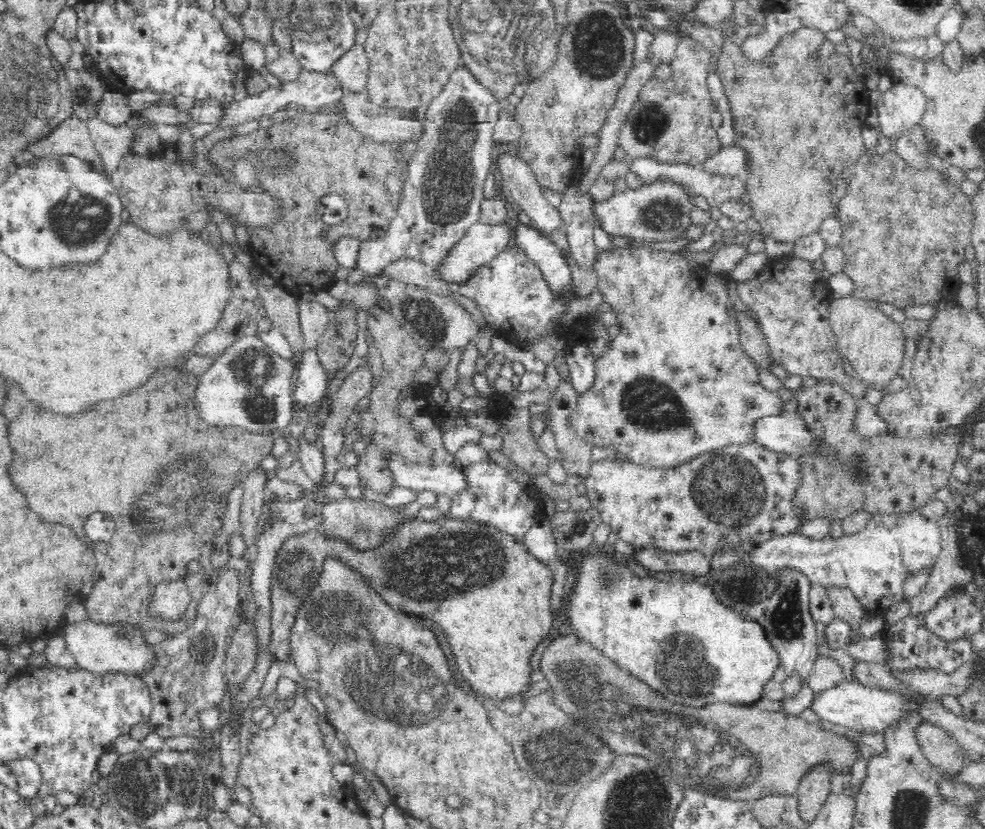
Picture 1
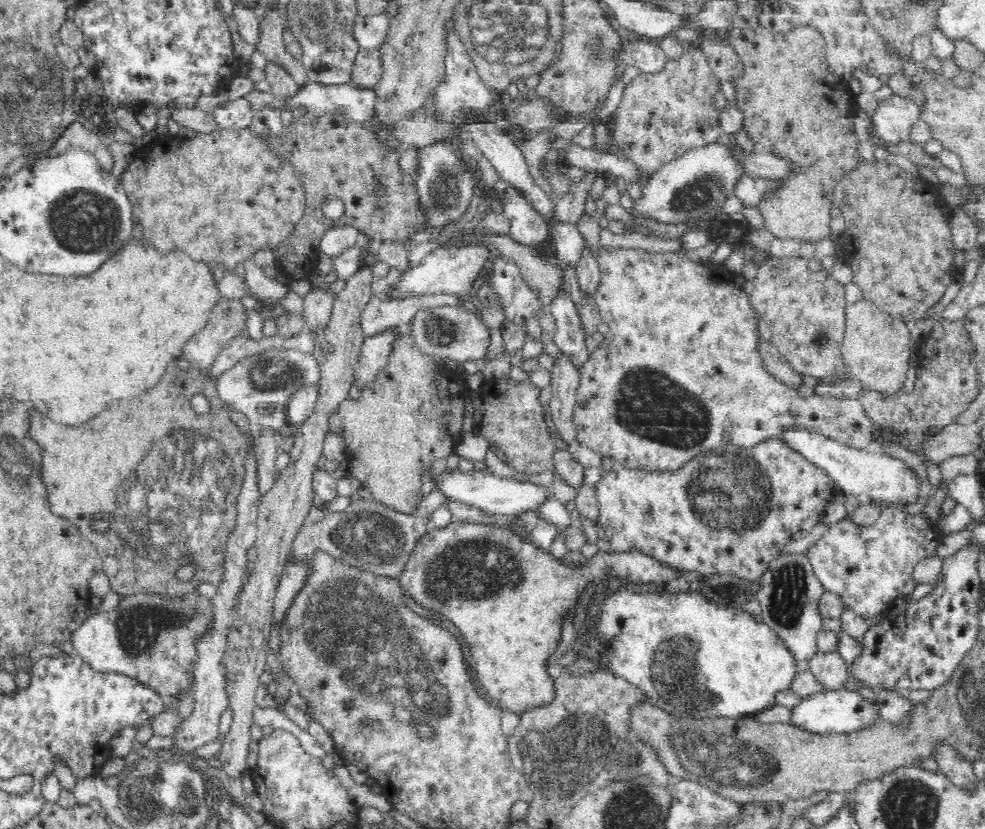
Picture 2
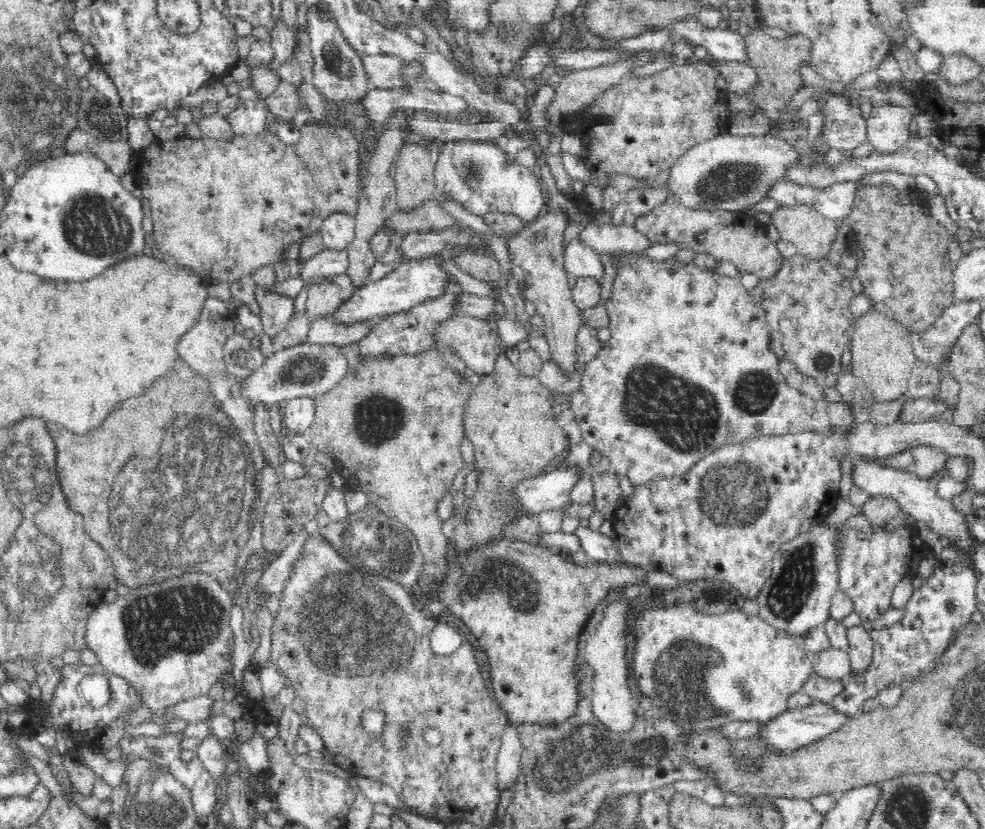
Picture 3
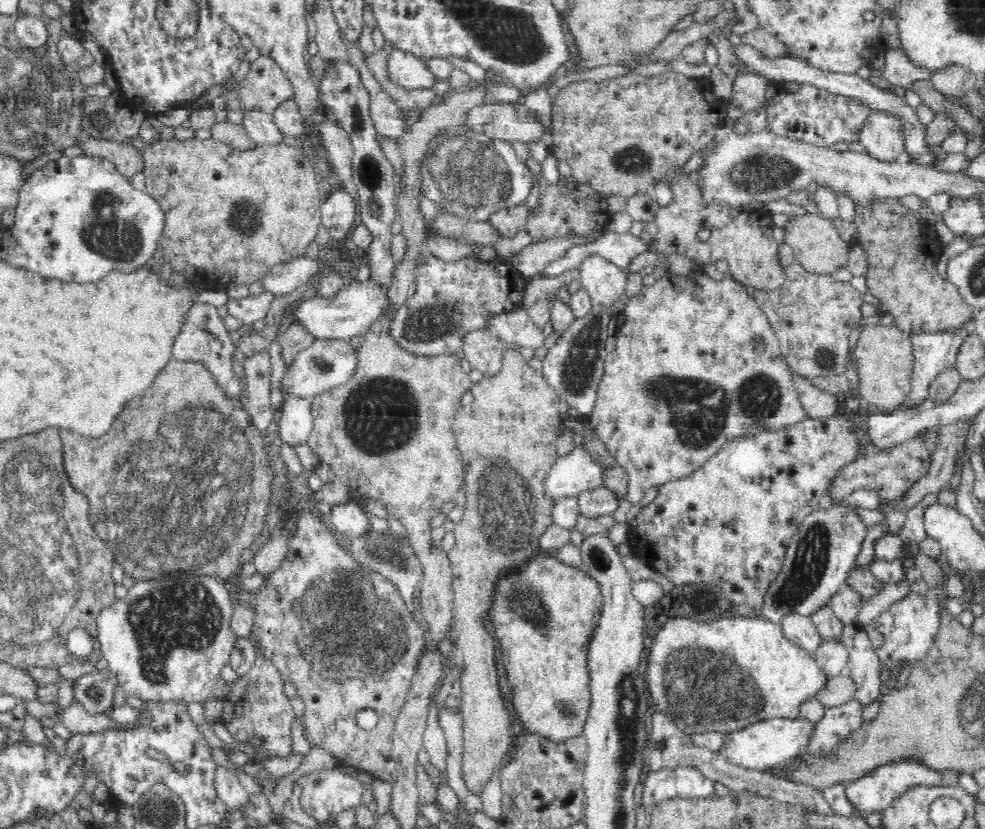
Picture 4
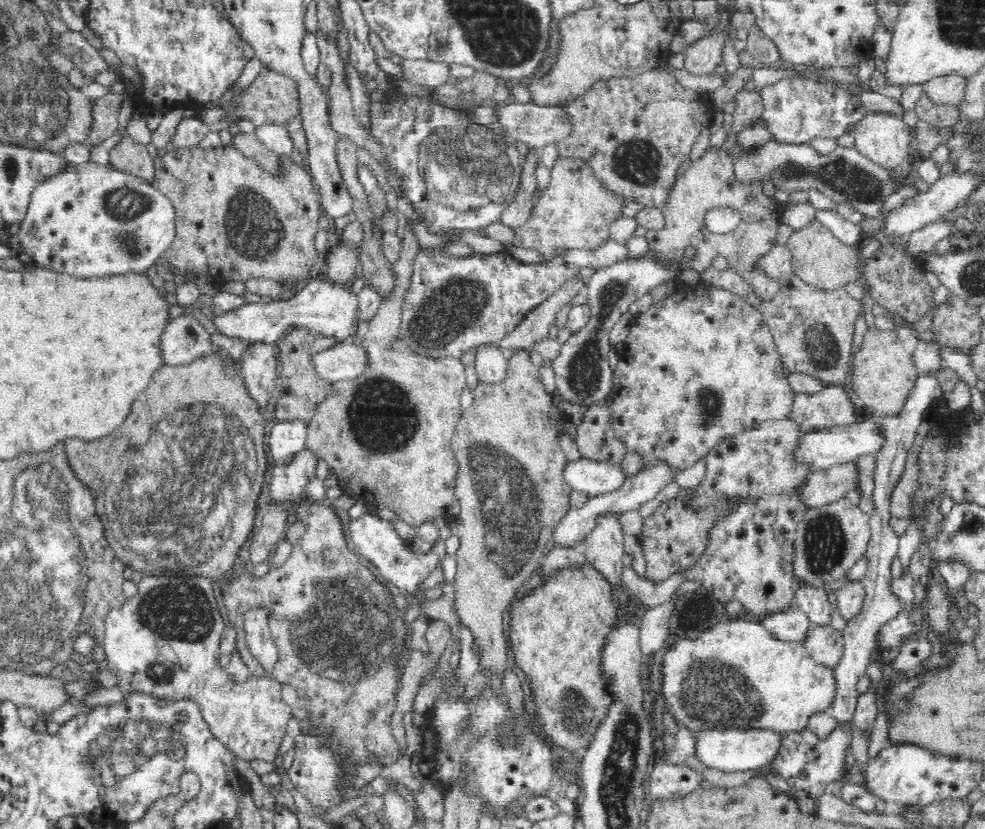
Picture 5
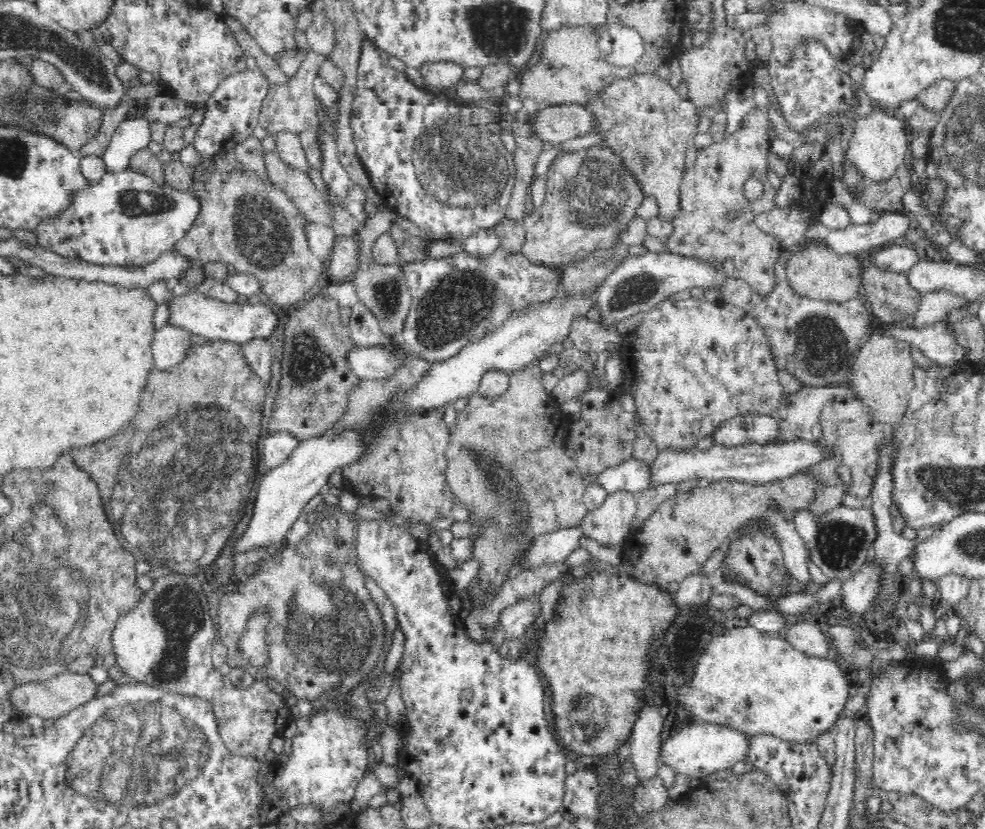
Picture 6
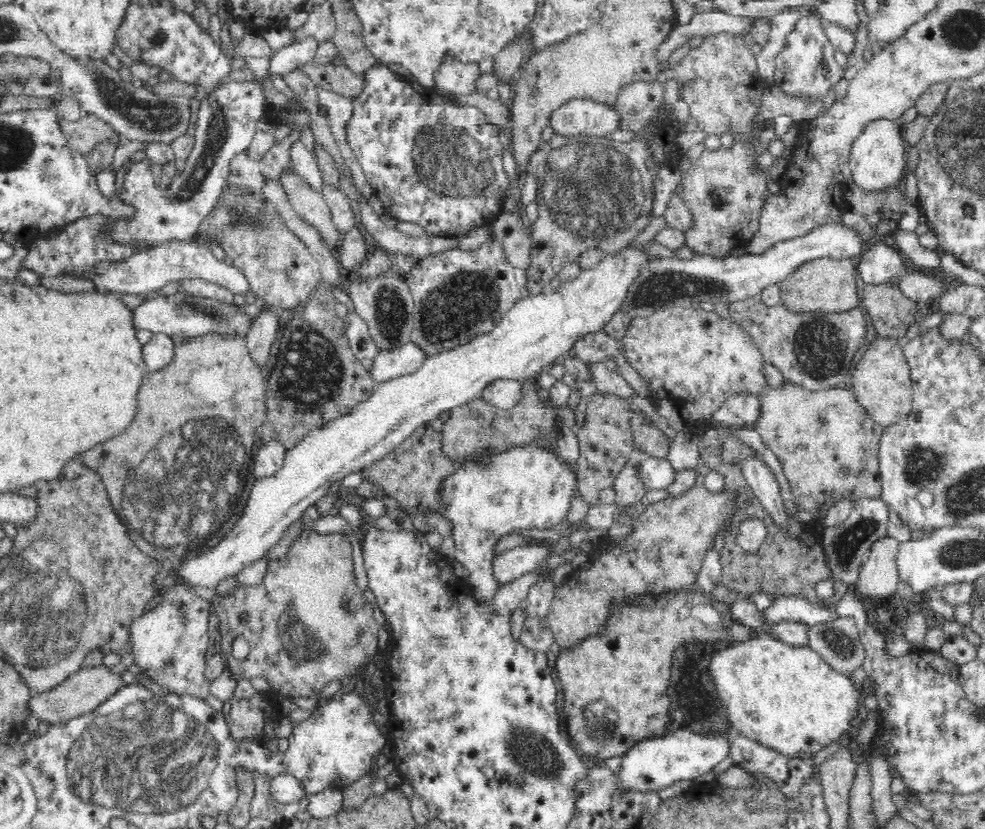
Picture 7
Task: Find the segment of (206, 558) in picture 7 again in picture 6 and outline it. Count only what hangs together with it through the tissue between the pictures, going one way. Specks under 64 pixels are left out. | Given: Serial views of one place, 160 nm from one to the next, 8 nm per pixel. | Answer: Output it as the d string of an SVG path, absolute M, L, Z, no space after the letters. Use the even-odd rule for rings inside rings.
M594 293L580 294L564 298L554 298L550 302L542 302L532 309L512 315L496 333L490 334L480 342L466 346L456 357L450 360L432 364L431 374L404 398L404 405L408 409L432 409L442 405L453 404L456 400L470 398L477 393L486 369L502 369L512 372L528 363L537 363L556 343L562 343L570 332L570 324L576 315L586 315L594 308ZM345 433L338 438L321 435L301 441L294 453L281 465L268 469L260 476L256 489L253 515L247 528L234 542L232 550L247 551L254 545L276 546L286 536L298 520L303 508L326 487L330 475L339 472L346 463L356 462L363 455L363 437L355 433Z

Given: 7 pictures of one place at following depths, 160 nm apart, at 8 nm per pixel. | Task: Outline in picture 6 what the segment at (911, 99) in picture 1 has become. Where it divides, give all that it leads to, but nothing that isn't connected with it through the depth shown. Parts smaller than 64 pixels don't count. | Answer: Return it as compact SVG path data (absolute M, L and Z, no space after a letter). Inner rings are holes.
M872 106L864 117L854 120L854 132L849 139L846 157L855 163L864 177L870 181L889 179L902 163L907 163L910 155L910 135L907 122L902 122L884 109Z

